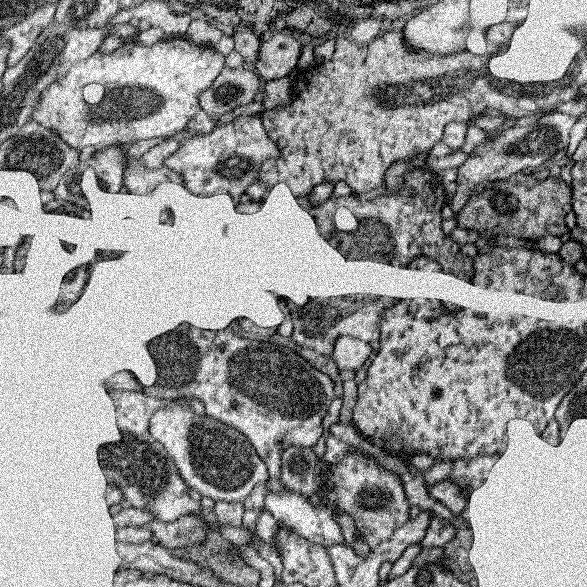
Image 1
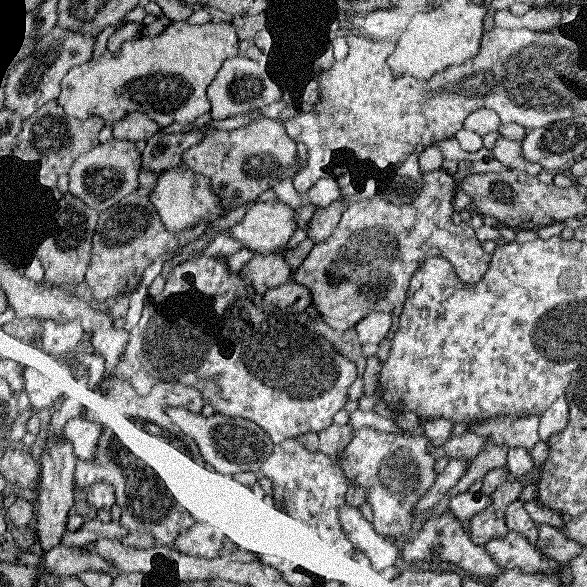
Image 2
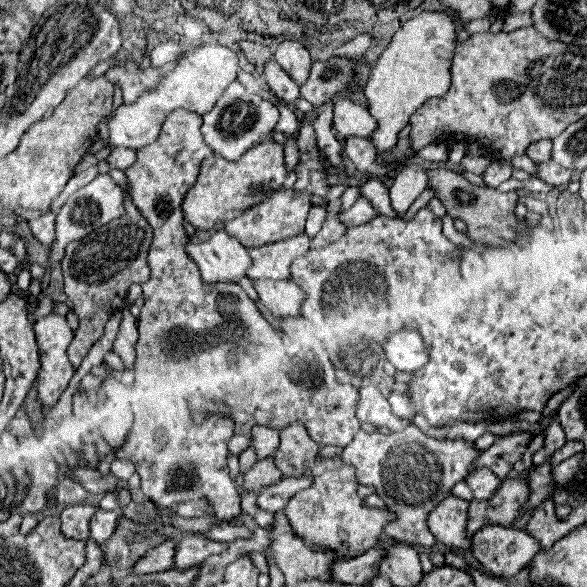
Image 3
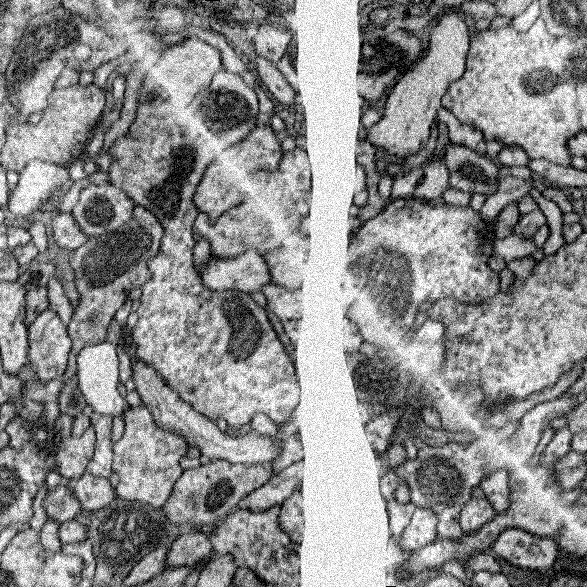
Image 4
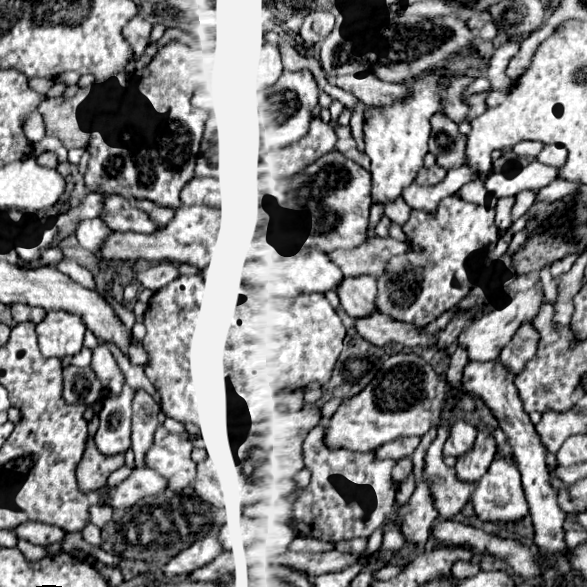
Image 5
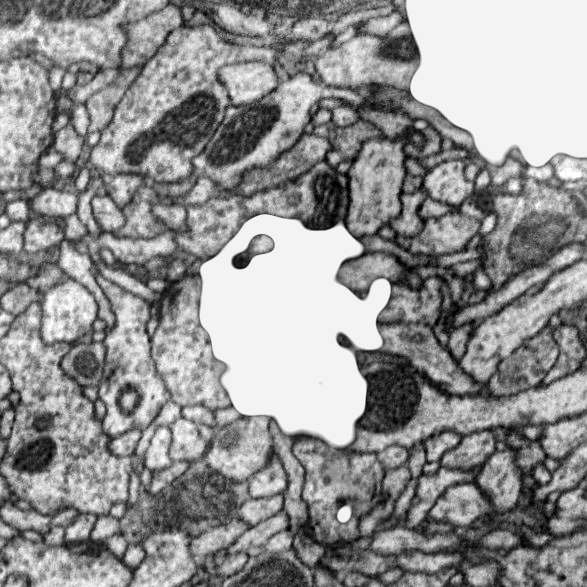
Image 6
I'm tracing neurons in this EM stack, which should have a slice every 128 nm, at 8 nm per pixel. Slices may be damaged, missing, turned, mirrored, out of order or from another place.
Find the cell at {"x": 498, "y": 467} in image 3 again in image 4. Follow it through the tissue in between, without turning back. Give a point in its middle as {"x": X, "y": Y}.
{"x": 521, "y": 444}

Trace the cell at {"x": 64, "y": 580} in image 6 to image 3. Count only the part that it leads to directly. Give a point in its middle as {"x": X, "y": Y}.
{"x": 2, "y": 580}

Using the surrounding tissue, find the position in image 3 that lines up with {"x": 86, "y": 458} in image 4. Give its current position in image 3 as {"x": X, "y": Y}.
{"x": 110, "y": 446}

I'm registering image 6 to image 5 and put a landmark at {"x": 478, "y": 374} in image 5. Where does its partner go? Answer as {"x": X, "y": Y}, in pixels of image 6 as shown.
{"x": 466, "y": 385}

